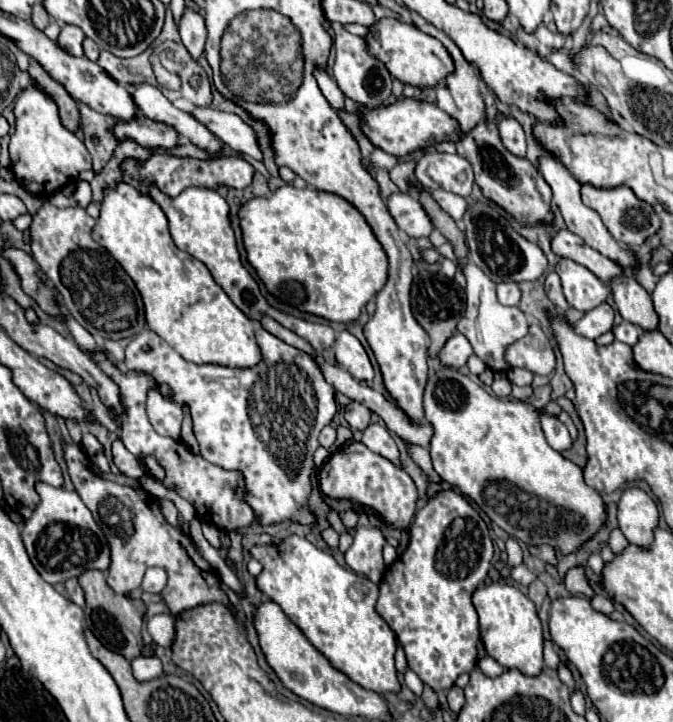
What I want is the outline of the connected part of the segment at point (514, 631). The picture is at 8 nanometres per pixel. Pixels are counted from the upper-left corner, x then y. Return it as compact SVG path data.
M489 584L481 586L473 594L473 604L479 614L481 638L485 650L503 668L517 668L525 676L537 676L543 670L543 628L537 616L535 604L515 586Z

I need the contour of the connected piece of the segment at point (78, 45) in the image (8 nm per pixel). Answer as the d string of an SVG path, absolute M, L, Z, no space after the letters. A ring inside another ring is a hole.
M63 26L61 34L59 34L59 40L57 44L69 52L71 56L83 56L83 40L85 40L85 34L81 28L77 26Z

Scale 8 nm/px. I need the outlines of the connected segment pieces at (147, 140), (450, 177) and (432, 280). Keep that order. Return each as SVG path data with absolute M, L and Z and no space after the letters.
M141 112L135 114L129 122L117 122L113 126L113 136L117 140L133 140L143 148L165 148L171 150L179 146L179 134L175 128L169 128L169 124L161 124L155 120L149 120Z
M425 152L415 164L415 178L425 188L443 188L467 198L473 186L471 164L459 154Z
M417 262L415 266L417 268L415 268L413 286L411 286L411 310L413 310L415 320L429 334L429 340L431 340L429 356L437 358L445 342L455 334L461 312L465 312L465 290L453 278L447 278L443 272L433 270L431 264Z

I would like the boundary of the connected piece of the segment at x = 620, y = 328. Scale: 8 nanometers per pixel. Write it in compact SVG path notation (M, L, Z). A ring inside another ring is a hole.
M625 320L621 324L617 324L617 326L613 326L611 332L613 332L615 340L625 342L629 346L633 346L637 342L637 338L639 338L639 326L635 326L631 322L625 322Z

